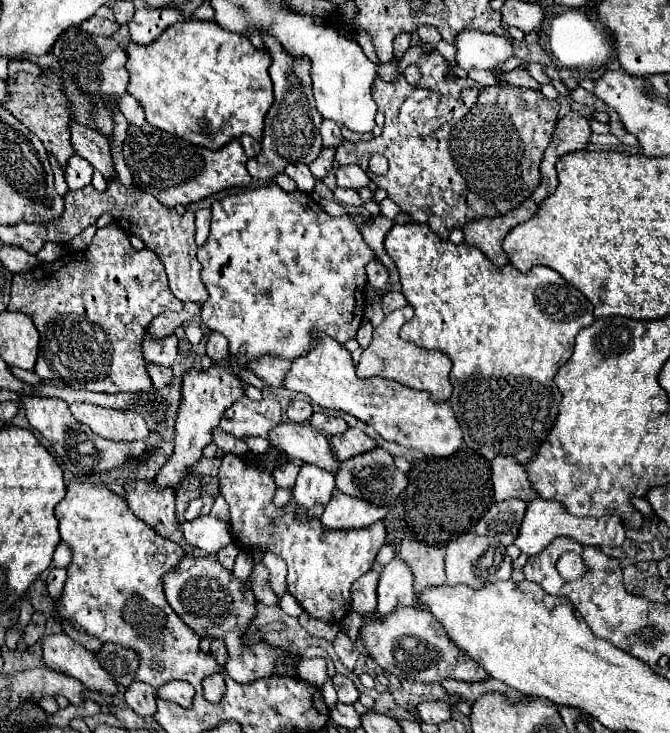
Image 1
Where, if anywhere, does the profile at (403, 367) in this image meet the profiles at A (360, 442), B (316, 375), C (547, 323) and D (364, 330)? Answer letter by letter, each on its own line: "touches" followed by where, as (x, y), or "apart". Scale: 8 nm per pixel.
A: apart
B: touches (399, 383)
C: touches (427, 350)
D: touches (370, 340)

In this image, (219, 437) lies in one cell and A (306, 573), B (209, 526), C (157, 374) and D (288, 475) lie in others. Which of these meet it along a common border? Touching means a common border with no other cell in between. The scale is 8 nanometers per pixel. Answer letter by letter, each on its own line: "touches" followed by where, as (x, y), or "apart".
A: touches (234, 455)
B: apart
C: apart
D: apart

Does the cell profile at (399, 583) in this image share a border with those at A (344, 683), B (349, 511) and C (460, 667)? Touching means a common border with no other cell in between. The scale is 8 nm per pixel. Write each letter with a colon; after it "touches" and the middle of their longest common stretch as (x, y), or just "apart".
A: apart
B: apart
C: touches (395, 610)

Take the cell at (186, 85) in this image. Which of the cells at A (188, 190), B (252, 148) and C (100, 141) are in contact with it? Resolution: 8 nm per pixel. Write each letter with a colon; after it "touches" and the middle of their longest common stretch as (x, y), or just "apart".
A: touches (188, 140)
B: touches (250, 137)
C: apart

